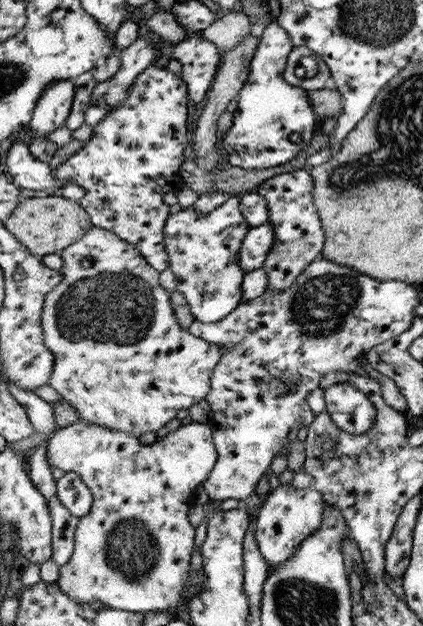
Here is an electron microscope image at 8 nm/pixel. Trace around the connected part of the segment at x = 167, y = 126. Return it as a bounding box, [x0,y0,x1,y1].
[55,63,189,272]

